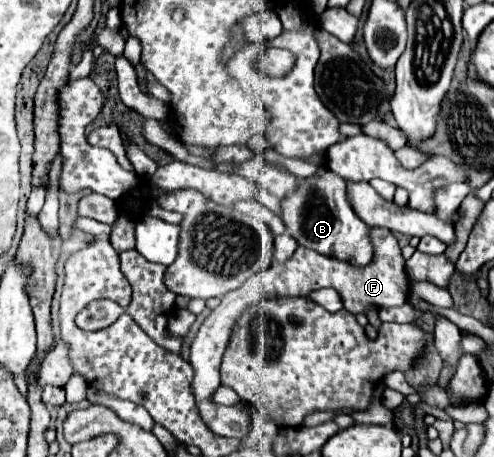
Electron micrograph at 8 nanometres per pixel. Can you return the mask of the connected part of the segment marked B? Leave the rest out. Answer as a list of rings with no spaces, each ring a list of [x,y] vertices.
[[[320,167],[318,175],[298,179],[298,189],[282,201],[282,221],[298,245],[318,251],[326,257],[366,267],[374,259],[374,245],[370,241],[370,227],[358,219],[346,197],[346,181],[334,175],[328,167]]]

